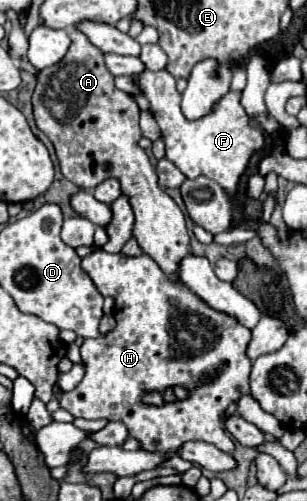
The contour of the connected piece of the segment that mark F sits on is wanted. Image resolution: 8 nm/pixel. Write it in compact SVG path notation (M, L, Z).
M143 71L137 75L135 85L149 101L149 111L155 117L161 137L165 143L165 157L175 163L175 167L187 177L197 179L199 175L205 175L213 181L217 181L229 195L235 195L239 177L243 175L249 157L259 151L265 143L265 135L257 127L249 123L249 117L245 115L243 107L239 105L239 93L229 91L219 101L215 101L213 111L203 115L197 121L189 121L183 117L179 103L181 93L175 89L175 77L163 71Z

